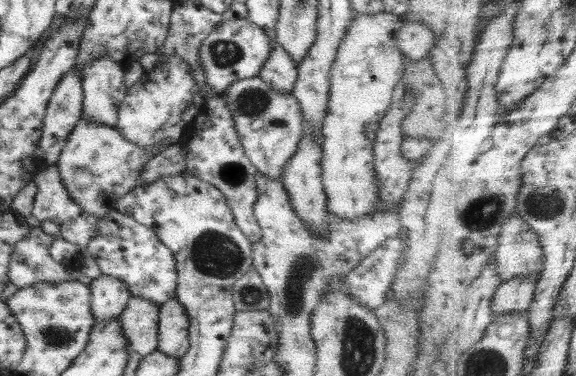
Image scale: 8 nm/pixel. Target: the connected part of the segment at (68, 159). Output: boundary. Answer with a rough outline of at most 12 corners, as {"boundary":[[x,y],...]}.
{"boundary":[[81,117],[57,168],[81,209],[103,218],[173,142],[143,150]]}

